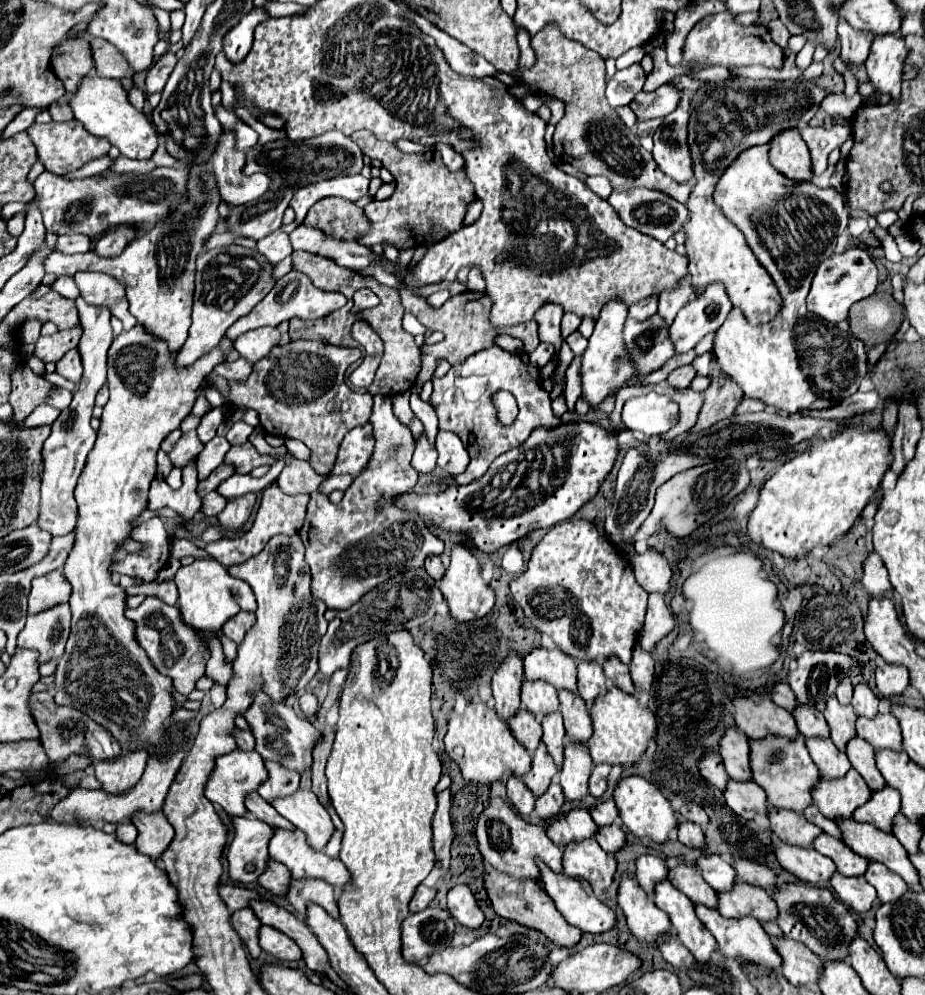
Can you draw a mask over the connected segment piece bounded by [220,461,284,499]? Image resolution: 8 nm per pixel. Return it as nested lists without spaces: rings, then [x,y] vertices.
[[[276,461],[276,465],[264,477],[260,477],[260,479],[254,479],[250,475],[238,475],[238,473],[234,473],[230,479],[226,479],[220,485],[220,491],[222,491],[222,495],[226,499],[242,497],[242,495],[248,495],[248,493],[260,493],[262,489],[266,489],[268,485],[272,485],[272,481],[278,479],[282,467],[284,467],[284,463]]]

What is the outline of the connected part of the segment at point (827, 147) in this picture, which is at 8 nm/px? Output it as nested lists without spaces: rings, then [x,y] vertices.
[[[844,125],[832,127],[832,129],[824,129],[824,127],[806,127],[800,131],[802,139],[806,141],[806,145],[810,147],[810,157],[812,157],[812,175],[820,175],[828,169],[828,155],[832,149],[840,147],[850,131]]]

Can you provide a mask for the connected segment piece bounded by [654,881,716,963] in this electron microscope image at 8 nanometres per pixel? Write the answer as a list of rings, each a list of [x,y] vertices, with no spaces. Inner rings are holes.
[[[668,881],[656,887],[654,903],[668,913],[674,933],[692,957],[698,963],[710,963],[710,955],[716,949],[716,939],[712,939],[710,931],[704,931],[704,925],[694,911],[694,903],[682,891],[676,891],[676,887]]]

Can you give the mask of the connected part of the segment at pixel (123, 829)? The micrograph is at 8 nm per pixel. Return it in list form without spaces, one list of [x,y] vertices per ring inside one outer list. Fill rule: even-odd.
[[[122,823],[122,825],[118,825],[118,829],[116,829],[116,837],[118,837],[120,841],[124,841],[124,843],[134,845],[134,843],[136,843],[136,837],[138,837],[138,829],[134,827],[134,823]]]

